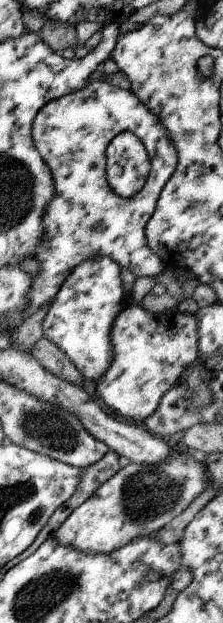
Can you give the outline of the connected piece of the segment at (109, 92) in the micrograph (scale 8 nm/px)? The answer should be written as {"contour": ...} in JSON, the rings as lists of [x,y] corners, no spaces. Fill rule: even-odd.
{"contour":[[[92,81],[80,90],[64,95],[49,102],[49,107],[37,116],[37,123],[32,123],[32,139],[37,139],[37,149],[45,155],[45,163],[53,167],[53,179],[57,179],[57,195],[49,202],[49,215],[42,223],[42,242],[36,247],[34,258],[39,269],[32,277],[32,290],[28,293],[28,306],[24,317],[29,318],[47,306],[60,291],[71,270],[85,259],[93,256],[109,256],[121,267],[127,267],[137,276],[156,276],[163,270],[161,260],[148,246],[147,223],[156,211],[160,194],[163,193],[169,178],[176,171],[178,155],[173,142],[168,137],[164,125],[150,113],[148,107],[129,89],[124,90],[107,81]],[[123,132],[133,133],[139,139],[149,157],[149,172],[141,191],[130,198],[122,198],[112,190],[107,178],[107,149],[113,139]]]}

